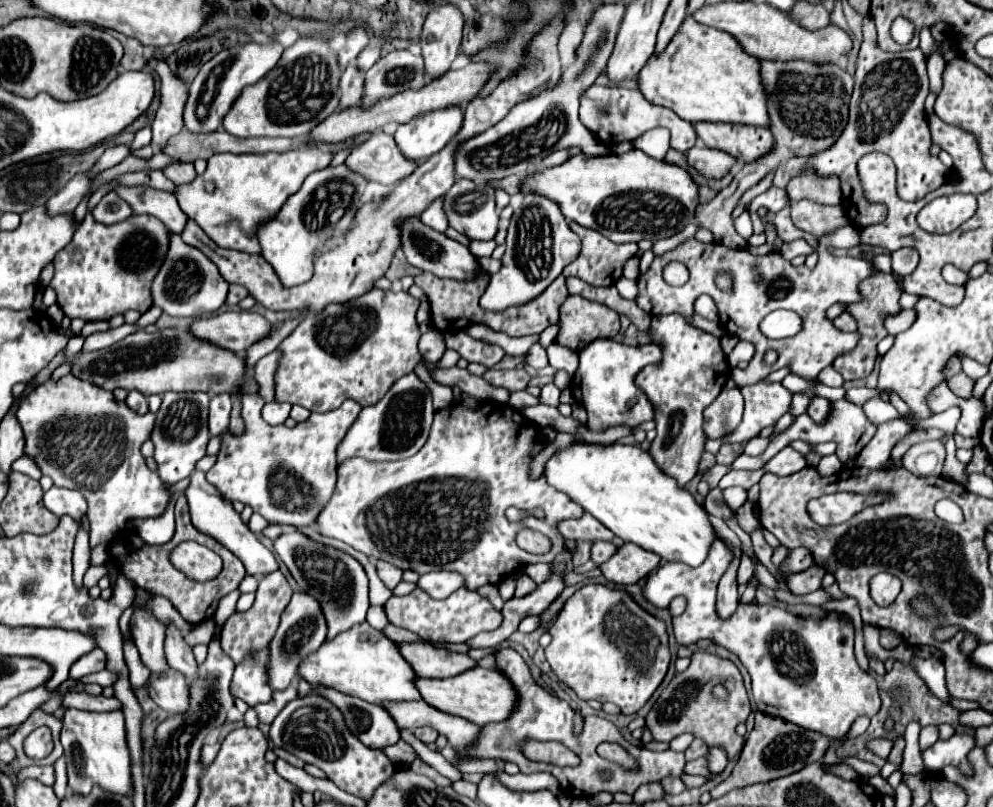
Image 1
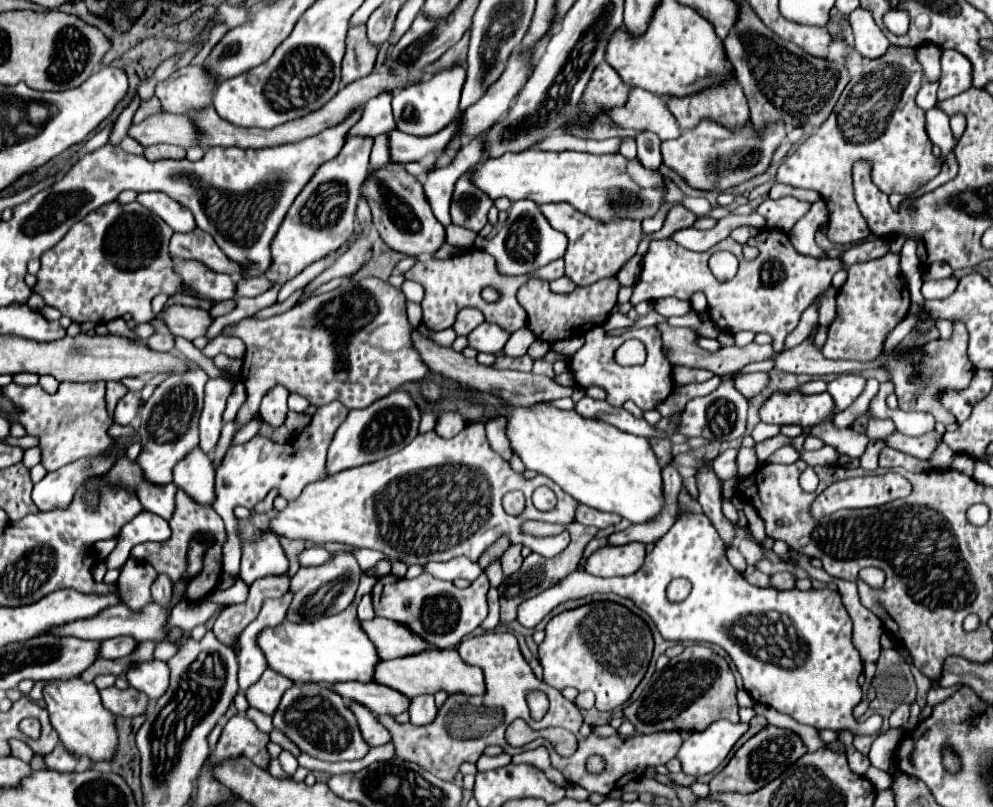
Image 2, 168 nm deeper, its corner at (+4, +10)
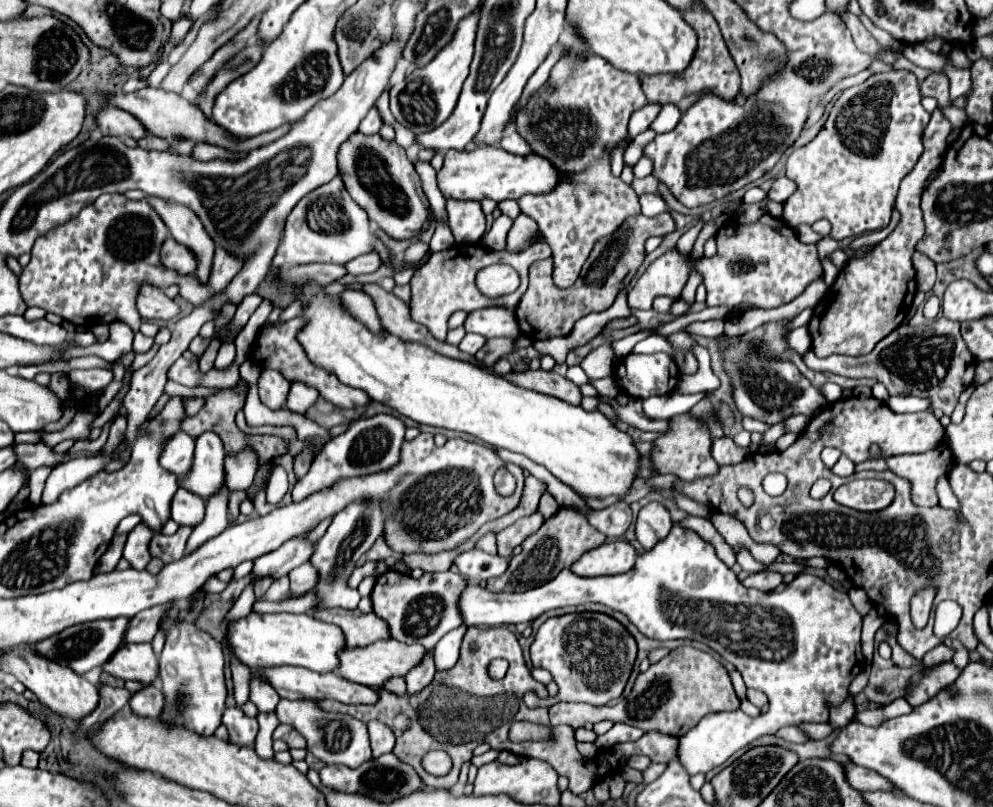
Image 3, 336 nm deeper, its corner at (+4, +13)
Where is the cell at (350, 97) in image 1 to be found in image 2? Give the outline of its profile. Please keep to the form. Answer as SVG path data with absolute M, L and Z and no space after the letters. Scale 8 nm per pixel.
M365 25L351 27L347 33L347 51L343 57L343 77L341 83L353 83L365 75L369 75L375 67L379 45L369 43Z

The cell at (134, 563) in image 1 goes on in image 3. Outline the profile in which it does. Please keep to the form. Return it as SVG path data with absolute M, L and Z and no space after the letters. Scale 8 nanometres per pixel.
M179 526L179 530L173 536L153 536L149 542L151 556L163 560L165 564L179 560L185 550L185 542L189 534L191 534L189 526Z

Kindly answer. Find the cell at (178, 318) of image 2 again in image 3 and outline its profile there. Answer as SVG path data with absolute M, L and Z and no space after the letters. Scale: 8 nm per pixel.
M153 286L141 288L137 298L137 310L141 312L143 320L163 320L163 322L169 322L181 314L179 304L167 298L163 290Z

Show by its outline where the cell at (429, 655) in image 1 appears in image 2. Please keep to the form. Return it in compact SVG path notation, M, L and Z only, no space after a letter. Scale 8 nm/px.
M369 619L369 621L359 621L361 629L377 647L377 655L381 659L397 659L401 655L415 655L423 649L435 649L429 643L425 643L421 637L413 635L407 631L405 625L393 623L389 619Z

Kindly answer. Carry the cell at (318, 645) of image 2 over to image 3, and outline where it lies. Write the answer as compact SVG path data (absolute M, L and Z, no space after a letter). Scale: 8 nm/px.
M249 614L229 628L229 640L235 656L249 668L301 666L313 672L335 672L339 652L345 650L345 634L339 626L321 622L311 614Z

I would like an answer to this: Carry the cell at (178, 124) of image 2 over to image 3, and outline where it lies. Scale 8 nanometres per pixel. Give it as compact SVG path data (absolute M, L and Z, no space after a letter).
M115 106L99 110L97 122L99 122L103 134L109 134L109 136L131 136L135 140L147 136L145 126L133 114L121 110L121 108L115 108Z

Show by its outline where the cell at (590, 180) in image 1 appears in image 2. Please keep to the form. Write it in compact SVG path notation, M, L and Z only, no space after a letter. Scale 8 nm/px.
M521 151L521 155L501 155L497 159L485 159L471 173L473 185L485 191L489 199L507 197L509 201L531 199L543 203L571 203L577 211L591 215L593 219L609 221L615 217L647 219L653 217L663 203L663 177L659 171L645 169L637 159L629 161L623 155L591 155L577 151Z

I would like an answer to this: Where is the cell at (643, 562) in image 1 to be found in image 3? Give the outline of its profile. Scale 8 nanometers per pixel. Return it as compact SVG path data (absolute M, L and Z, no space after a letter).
M611 542L601 544L591 552L585 552L571 570L577 576L603 576L603 574L623 574L629 572L635 564L637 552L629 542Z

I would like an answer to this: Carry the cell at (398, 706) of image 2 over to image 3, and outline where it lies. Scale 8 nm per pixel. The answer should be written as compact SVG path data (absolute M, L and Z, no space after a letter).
M281 666L281 668L265 668L265 670L255 670L255 674L263 676L265 680L269 680L273 684L273 688L279 692L281 698L289 698L289 700L301 700L301 698L315 698L315 700L325 700L325 698L333 698L345 704L377 704L381 696L377 696L379 692L375 688L365 688L357 682L351 680L343 680L339 674L331 672L331 674L317 674L305 668L293 668L293 666Z

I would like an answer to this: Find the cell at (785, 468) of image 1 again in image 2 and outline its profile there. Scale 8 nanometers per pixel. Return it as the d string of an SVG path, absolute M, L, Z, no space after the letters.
M825 445L817 451L801 451L801 459L805 459L807 465L811 465L811 467L813 465L837 465L839 453L833 447Z

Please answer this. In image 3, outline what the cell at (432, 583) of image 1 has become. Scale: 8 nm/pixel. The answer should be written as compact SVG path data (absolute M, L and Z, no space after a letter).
M477 548L459 554L453 564L459 568L461 576L465 576L471 584L479 584L481 580L501 576L509 566L509 562L503 560L501 556L491 556Z

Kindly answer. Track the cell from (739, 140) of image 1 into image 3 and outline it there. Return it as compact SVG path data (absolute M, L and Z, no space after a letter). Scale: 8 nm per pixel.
M693 8L693 12L683 12L683 16L699 36L697 58L693 58L693 64L689 64L689 68L681 76L639 76L647 100L661 106L675 104L681 112L685 112L705 94L715 94L731 102L739 94L741 80L739 80L739 70L729 54L729 48L725 46L717 20L709 12L701 12L701 8Z

